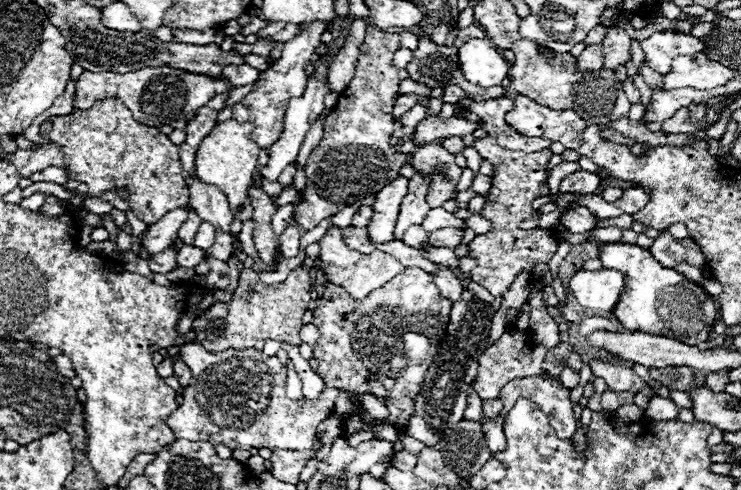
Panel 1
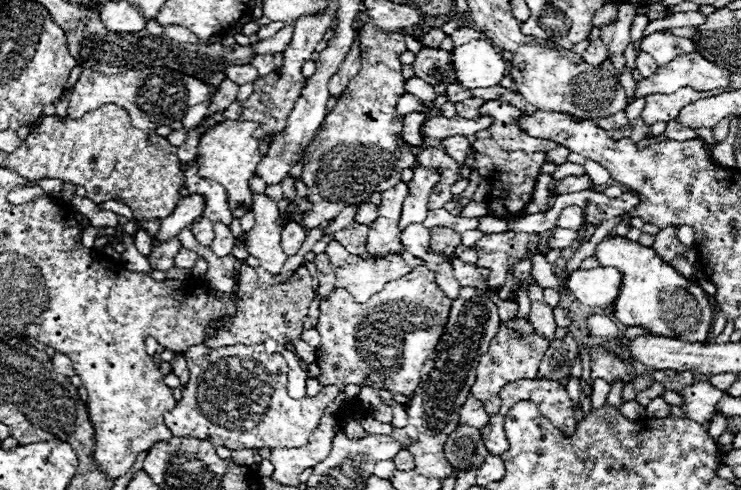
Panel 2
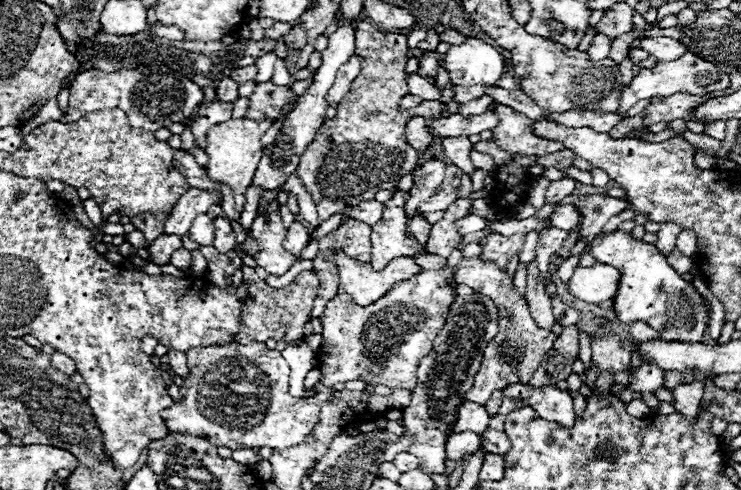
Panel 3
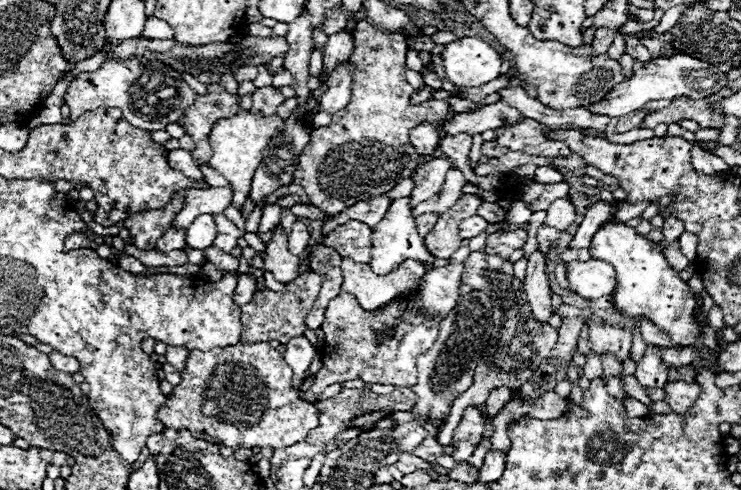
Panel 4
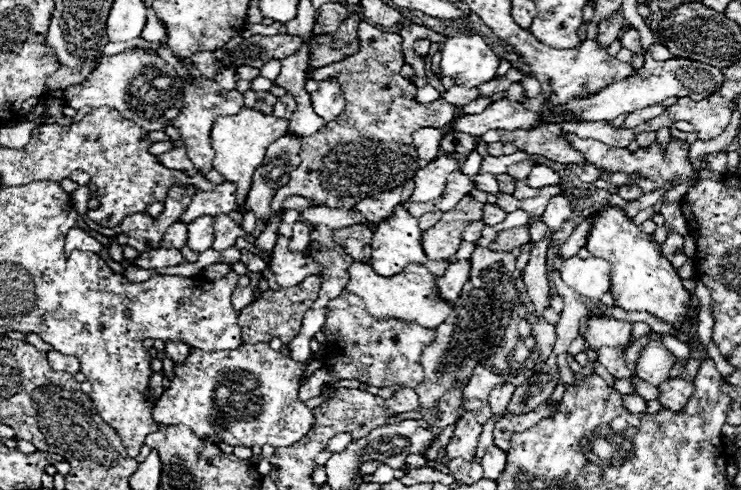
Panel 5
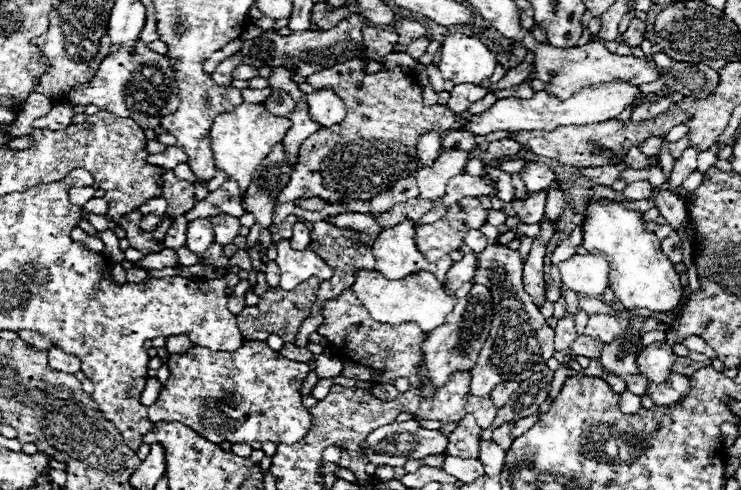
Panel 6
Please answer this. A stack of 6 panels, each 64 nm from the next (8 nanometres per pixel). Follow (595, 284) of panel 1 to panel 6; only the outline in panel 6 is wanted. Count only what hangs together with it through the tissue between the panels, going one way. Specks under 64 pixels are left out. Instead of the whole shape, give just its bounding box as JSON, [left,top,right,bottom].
[558,254,610,298]

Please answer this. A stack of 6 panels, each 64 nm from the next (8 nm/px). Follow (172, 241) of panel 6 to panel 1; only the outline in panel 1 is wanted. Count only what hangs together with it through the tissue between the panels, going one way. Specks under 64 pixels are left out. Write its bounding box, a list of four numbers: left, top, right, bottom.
[150,248,176,274]

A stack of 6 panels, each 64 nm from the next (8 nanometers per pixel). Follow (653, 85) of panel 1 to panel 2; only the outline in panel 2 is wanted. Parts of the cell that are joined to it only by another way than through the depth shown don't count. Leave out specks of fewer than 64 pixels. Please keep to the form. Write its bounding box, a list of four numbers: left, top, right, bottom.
[636,52,656,78]

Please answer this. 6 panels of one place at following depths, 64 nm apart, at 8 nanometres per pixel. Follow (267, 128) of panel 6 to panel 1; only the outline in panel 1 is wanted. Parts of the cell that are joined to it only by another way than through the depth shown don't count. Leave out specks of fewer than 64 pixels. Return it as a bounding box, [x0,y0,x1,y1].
[196,120,258,222]

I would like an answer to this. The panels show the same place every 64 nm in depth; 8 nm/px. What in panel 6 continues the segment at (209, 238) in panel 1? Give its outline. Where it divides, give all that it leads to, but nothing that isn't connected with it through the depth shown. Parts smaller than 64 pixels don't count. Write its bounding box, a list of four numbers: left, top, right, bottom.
[186,218,214,254]

